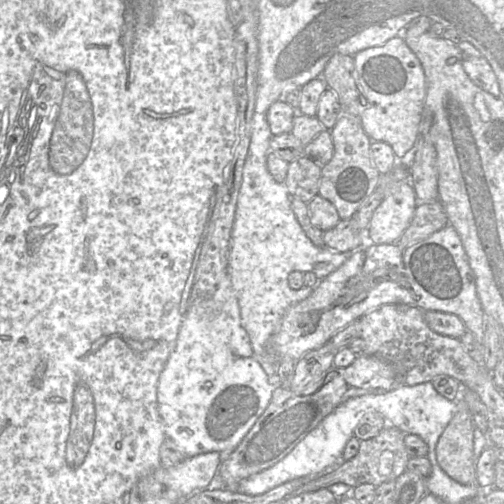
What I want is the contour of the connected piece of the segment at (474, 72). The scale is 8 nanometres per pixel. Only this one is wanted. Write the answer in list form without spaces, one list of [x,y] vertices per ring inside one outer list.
[[[461,40],[458,47],[462,53],[463,69],[470,80],[479,88],[499,98],[499,83],[488,61],[467,41]]]

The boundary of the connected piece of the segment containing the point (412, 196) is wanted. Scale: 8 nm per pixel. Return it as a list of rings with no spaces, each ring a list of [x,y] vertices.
[[[410,181],[388,188],[388,195],[375,209],[367,234],[373,244],[394,244],[408,227],[419,201]]]

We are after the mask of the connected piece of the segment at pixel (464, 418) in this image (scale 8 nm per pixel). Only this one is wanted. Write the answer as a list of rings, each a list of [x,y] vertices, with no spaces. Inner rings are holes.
[[[462,393],[456,400],[458,402],[458,410],[453,418],[446,426],[444,432],[441,434],[438,443],[436,445],[436,459],[442,470],[453,480],[462,485],[476,485],[476,467],[474,464],[473,456],[473,440],[474,440],[474,428],[475,425],[472,420],[472,416],[466,403],[462,400]]]

